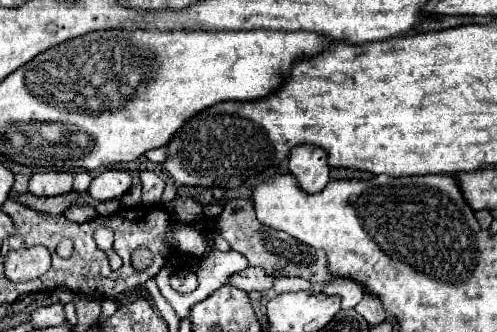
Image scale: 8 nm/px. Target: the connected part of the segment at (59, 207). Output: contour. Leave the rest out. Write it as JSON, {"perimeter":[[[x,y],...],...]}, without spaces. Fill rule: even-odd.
{"perimeter":[[[72,191],[58,197],[36,197],[36,195],[24,193],[24,195],[18,195],[18,201],[26,207],[32,207],[48,215],[64,215],[72,205],[80,205],[80,193]]]}

